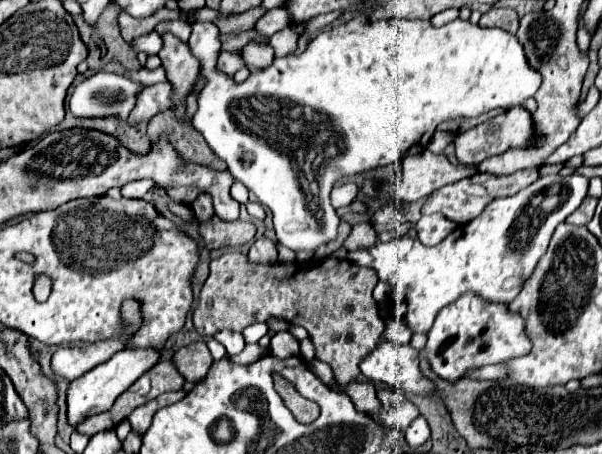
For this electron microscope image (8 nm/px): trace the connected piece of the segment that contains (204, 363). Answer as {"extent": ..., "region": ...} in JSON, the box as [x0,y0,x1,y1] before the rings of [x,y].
{"extent":[173,341,213,383],"region":[[[197,341],[197,343],[191,343],[187,347],[181,347],[175,355],[173,355],[173,361],[177,363],[177,369],[179,373],[191,381],[191,383],[197,383],[201,379],[205,379],[213,359],[209,355],[209,349],[203,341]]]}

